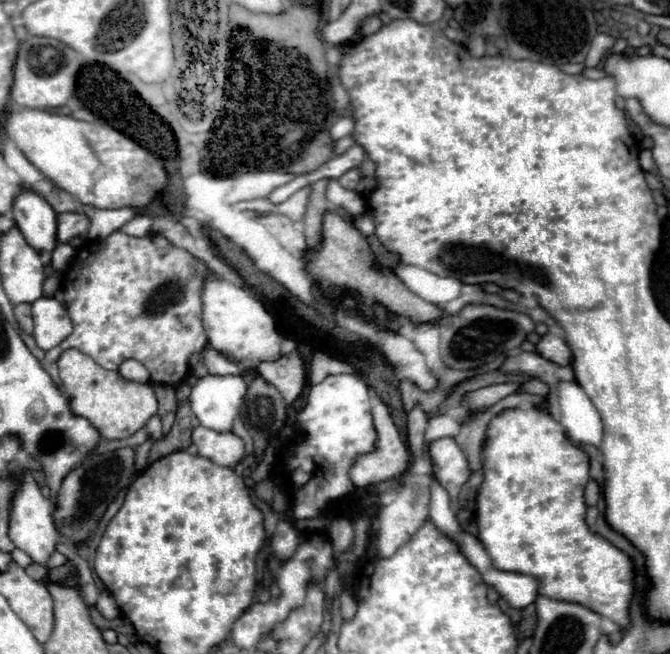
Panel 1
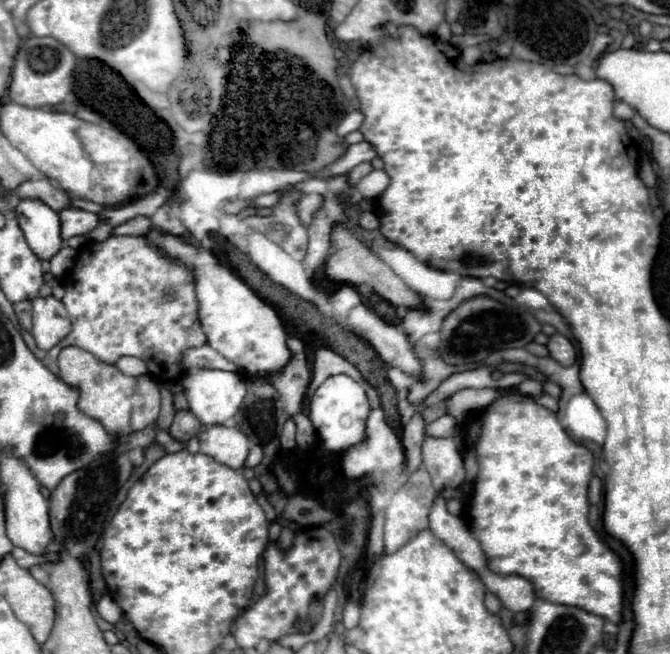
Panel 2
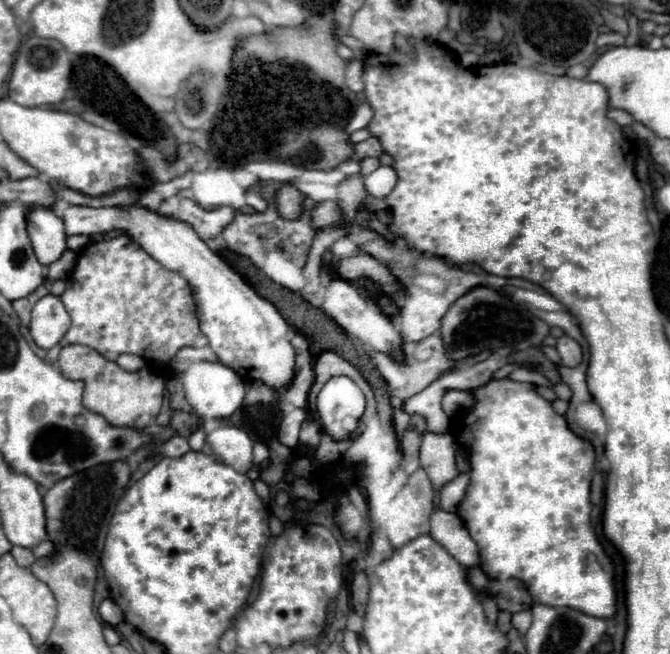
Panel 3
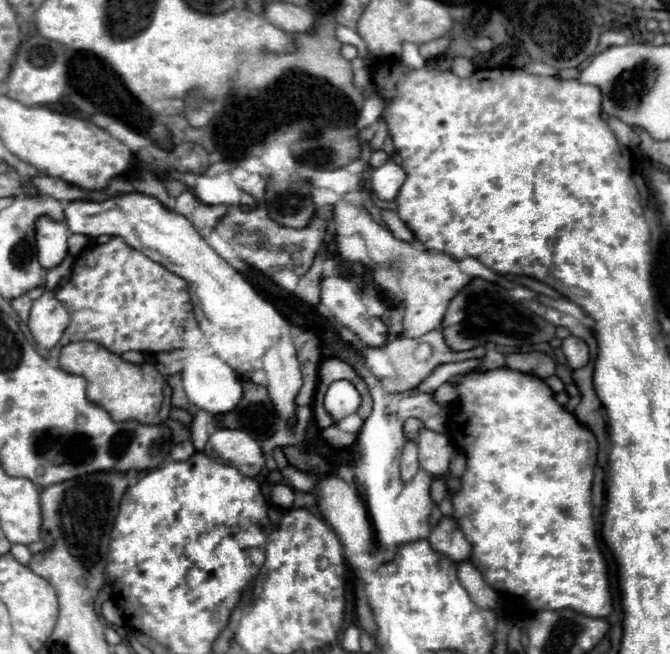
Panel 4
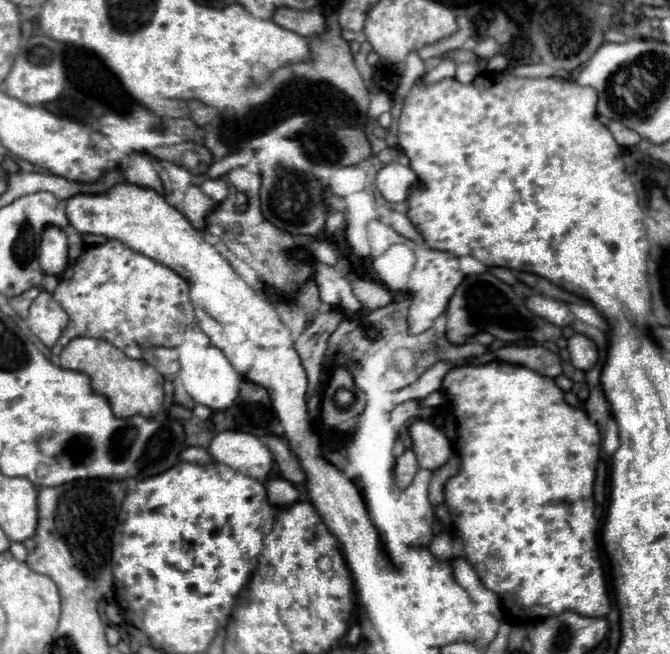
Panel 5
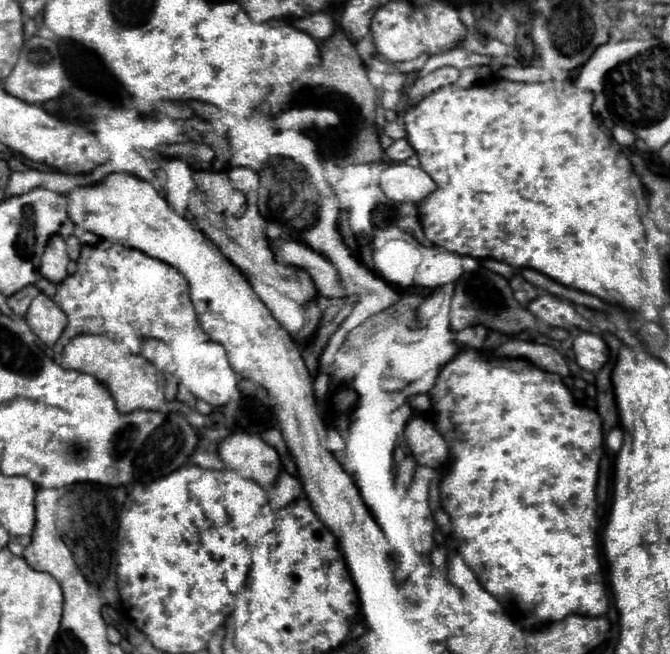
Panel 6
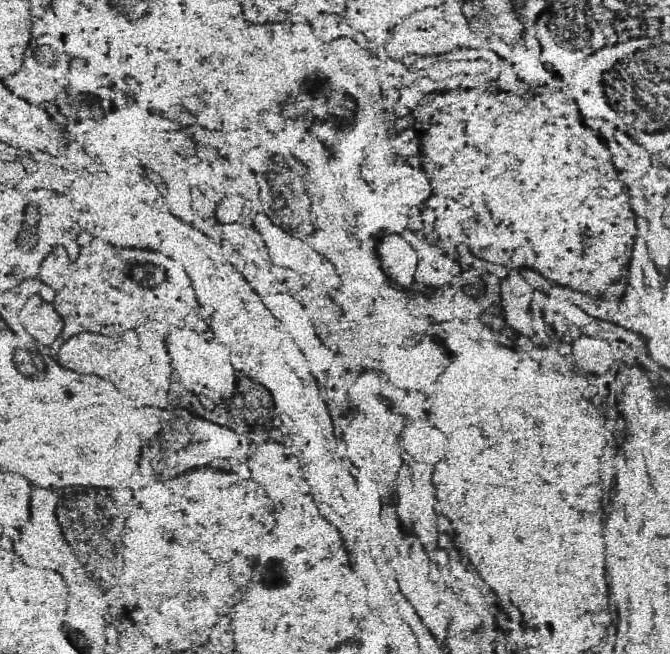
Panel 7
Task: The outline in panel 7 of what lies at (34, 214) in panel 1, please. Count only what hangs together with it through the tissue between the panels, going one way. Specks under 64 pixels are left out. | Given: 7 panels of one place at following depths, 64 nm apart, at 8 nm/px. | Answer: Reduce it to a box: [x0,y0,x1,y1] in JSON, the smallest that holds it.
[40,248,70,290]

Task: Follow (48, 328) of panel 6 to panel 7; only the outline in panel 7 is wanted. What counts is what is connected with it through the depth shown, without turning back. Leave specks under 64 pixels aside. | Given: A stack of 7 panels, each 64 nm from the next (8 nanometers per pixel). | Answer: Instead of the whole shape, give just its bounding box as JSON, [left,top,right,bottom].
[18,294,62,344]

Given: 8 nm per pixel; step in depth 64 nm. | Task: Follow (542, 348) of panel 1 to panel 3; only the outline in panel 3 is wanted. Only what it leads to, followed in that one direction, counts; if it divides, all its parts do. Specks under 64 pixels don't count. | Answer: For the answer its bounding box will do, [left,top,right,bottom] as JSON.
[556,336,582,368]

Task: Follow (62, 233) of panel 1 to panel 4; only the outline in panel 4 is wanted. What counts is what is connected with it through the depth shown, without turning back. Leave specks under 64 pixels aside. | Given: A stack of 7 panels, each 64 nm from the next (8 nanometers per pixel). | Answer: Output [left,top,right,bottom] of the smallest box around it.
[64,192,302,426]

